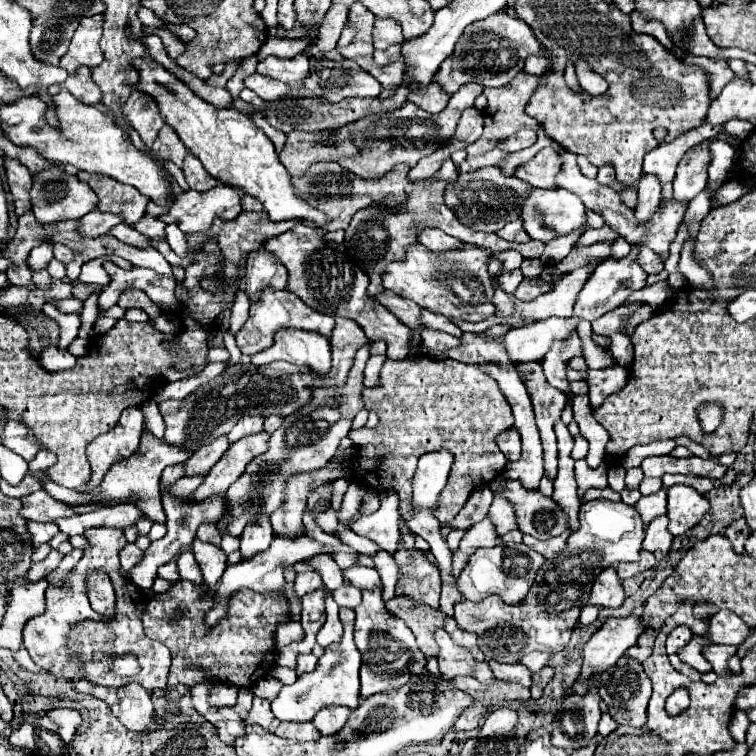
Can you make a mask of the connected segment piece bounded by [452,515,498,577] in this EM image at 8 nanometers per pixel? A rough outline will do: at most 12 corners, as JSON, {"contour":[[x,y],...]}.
{"contour":[[486,515],[472,525],[454,553],[452,573],[460,575],[480,547],[496,547],[496,527]]}

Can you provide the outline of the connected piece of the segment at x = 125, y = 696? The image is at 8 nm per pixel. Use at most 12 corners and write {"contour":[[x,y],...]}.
{"contour":[[140,683],[118,689],[112,713],[134,733],[154,733],[150,693]]}

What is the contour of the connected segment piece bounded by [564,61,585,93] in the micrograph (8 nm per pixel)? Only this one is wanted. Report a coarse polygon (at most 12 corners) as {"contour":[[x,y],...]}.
{"contour":[[567,63],[564,79],[576,93],[585,93],[581,89],[573,64]]}

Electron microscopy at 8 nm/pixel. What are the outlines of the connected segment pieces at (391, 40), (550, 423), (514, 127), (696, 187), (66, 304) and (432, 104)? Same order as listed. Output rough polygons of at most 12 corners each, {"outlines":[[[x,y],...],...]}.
{"outlines":[[[376,19],[374,47],[388,49],[404,41],[392,19]],[[518,365],[526,373],[544,445],[544,474],[558,470],[554,423],[570,401],[550,387],[542,365]],[[518,73],[486,87],[484,133],[468,155],[498,147],[522,129],[544,127],[524,111],[540,75]],[[708,147],[682,157],[674,199],[688,203],[706,187]],[[76,299],[50,301],[56,303],[62,313],[78,313],[82,311],[84,301]],[[436,81],[410,85],[410,101],[428,113],[440,113],[444,97]]]}

